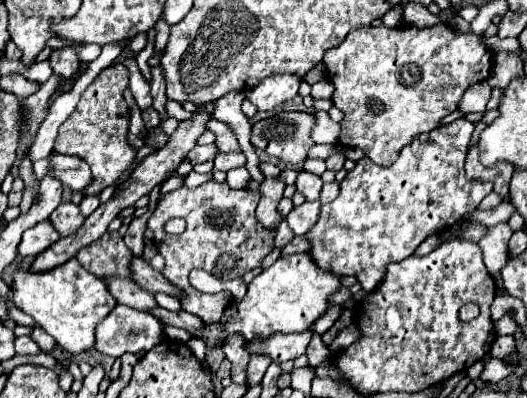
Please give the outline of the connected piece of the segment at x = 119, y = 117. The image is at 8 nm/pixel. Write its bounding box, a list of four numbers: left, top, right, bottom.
[54,65,136,195]

